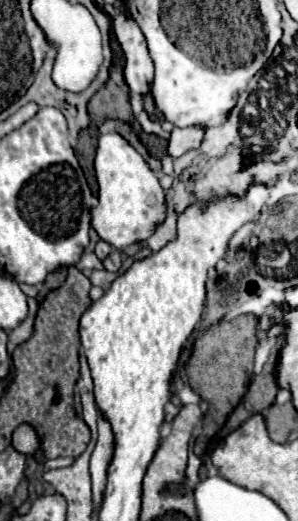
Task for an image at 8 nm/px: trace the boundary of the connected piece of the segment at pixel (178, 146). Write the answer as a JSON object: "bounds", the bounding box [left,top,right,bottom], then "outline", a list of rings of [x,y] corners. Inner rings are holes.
{"bounds":[166,127,204,159],"outline":[[[174,127],[172,135],[168,139],[168,149],[166,149],[168,155],[172,159],[178,159],[188,149],[198,147],[198,143],[202,143],[202,135],[204,135],[204,129],[200,129],[200,127],[186,127],[186,129]]]}

